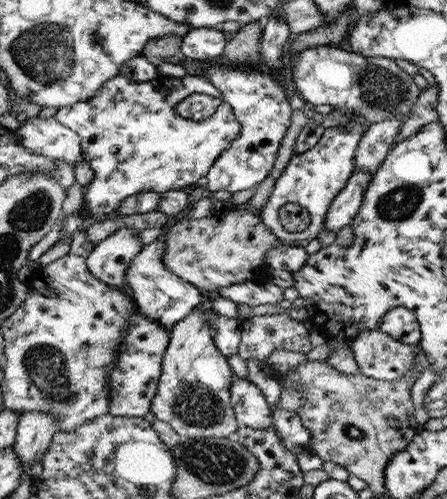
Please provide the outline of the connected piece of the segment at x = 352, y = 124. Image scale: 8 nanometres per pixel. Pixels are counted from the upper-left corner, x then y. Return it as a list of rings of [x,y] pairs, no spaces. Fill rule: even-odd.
[[[348,117],[348,120],[341,125],[325,128],[321,139],[307,151],[294,154],[289,160],[287,167],[277,179],[275,188],[267,200],[267,204],[261,209],[261,220],[263,224],[275,234],[281,242],[291,244],[305,244],[315,239],[323,230],[326,224],[326,216],[330,212],[330,206],[334,200],[346,188],[347,183],[357,169],[355,158],[357,157],[358,145],[367,130],[367,124],[361,119]],[[287,203],[299,204],[307,213],[311,221],[305,231],[299,233],[289,233],[279,221],[279,209]]]

